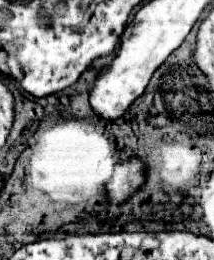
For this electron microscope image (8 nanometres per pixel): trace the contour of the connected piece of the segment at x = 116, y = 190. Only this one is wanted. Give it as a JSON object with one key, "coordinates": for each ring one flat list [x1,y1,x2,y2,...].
{"coordinates":[[129,160,115,166,115,176,107,182,109,196,115,202,125,202,143,184,145,166,141,160]]}

